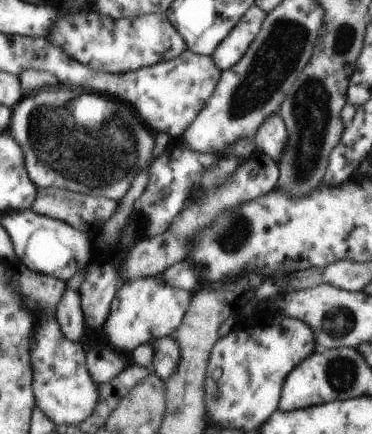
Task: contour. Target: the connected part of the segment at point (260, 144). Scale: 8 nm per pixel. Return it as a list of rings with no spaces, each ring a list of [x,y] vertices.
[[[279,114],[271,115],[263,122],[252,138],[257,149],[271,157],[278,165],[288,139],[285,121]]]

